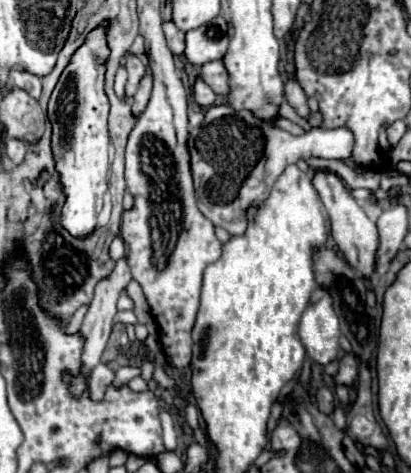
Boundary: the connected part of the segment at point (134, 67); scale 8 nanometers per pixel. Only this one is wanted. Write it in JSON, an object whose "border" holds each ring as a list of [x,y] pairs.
{"border":[[[127,55],[127,63],[125,63],[127,71],[129,71],[129,83],[127,83],[127,97],[133,97],[133,93],[137,91],[137,85],[145,73],[143,63],[135,57],[135,55]]]}

